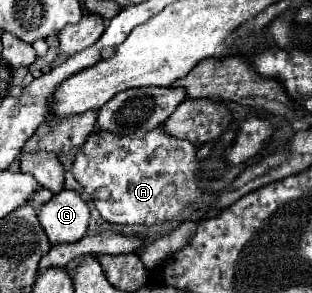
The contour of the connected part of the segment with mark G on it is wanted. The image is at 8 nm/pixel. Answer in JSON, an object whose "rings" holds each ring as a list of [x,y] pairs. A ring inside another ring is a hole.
{"rings":[[[63,189],[39,209],[39,221],[51,245],[77,243],[87,233],[89,207],[77,191]]]}

